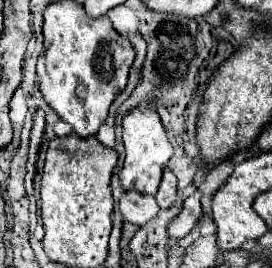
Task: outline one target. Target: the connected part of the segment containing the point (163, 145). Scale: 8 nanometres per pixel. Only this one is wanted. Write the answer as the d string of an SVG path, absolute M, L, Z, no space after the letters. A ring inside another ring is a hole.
M139 104L123 116L123 144L125 144L125 162L119 174L125 190L137 190L145 194L155 194L161 184L161 174L169 158L173 156L173 146L167 138L167 130L153 104Z

